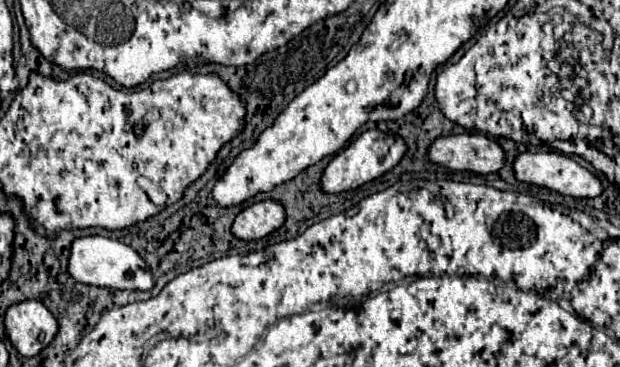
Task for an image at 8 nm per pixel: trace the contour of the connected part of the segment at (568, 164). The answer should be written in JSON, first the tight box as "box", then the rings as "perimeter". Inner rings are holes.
{"box":[514,152,604,198],"perimeter":[[[536,152],[536,154],[520,154],[514,160],[514,174],[518,180],[544,186],[548,190],[560,192],[564,196],[574,196],[574,198],[596,198],[604,192],[602,182],[586,168],[576,164],[572,158],[558,154],[558,152]]]}

